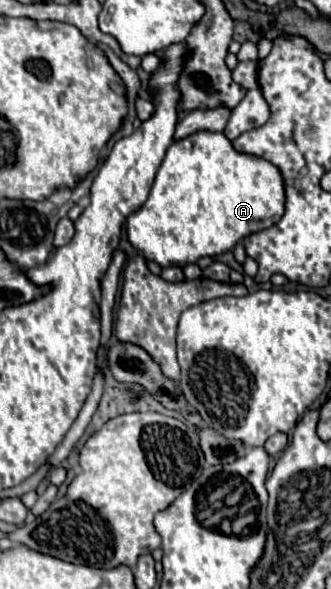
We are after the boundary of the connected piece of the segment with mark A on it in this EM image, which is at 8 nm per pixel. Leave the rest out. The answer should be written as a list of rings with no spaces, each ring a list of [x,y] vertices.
[[[196,131],[170,145],[146,203],[126,217],[126,233],[132,247],[148,261],[156,261],[160,267],[184,267],[188,263],[196,263],[200,257],[214,257],[234,249],[234,245],[246,235],[276,225],[282,213],[284,181],[272,163],[238,153],[224,133]]]

